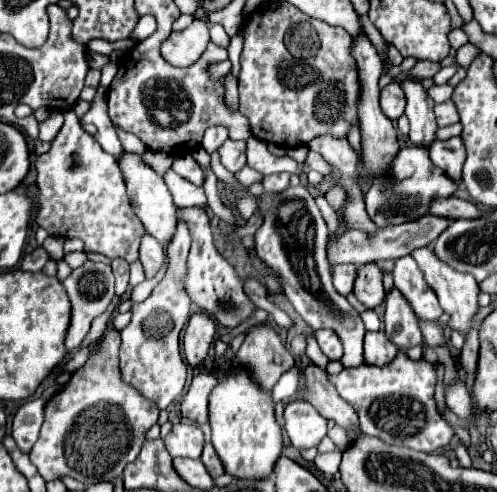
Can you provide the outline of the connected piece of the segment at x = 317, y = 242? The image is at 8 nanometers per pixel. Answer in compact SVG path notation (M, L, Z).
M255 183L247 193L259 199L257 211L263 217L263 225L255 233L257 255L281 277L287 299L311 329L333 329L339 335L345 349L341 357L343 367L359 367L363 363L365 325L359 313L331 283L331 269L327 267L327 225L315 199L305 185L287 187L281 195L271 195L263 191L261 183Z

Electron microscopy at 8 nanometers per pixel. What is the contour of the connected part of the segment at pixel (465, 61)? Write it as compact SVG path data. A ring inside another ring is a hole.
M467 43L467 45L463 45L463 47L457 51L457 63L463 65L463 67L469 67L469 63L475 59L477 53L479 53L479 49L477 49L475 45Z

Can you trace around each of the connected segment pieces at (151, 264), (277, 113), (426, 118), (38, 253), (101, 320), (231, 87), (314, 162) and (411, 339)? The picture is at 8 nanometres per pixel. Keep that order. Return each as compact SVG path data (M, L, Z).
M143 235L141 247L139 247L139 259L141 259L143 267L145 267L147 279L151 279L151 277L155 277L155 273L163 265L165 249L151 235Z
M281 1L277 11L253 13L245 25L245 45L241 55L241 73L239 73L239 107L241 113L251 121L251 131L257 139L299 147L307 145L317 135L335 135L347 137L347 129L357 121L357 99L359 99L359 79L357 65L349 53L353 37L347 35L341 27L331 27L321 19L313 19L291 3Z
M405 75L399 81L399 85L401 85L401 89L405 91L405 97L407 97L405 115L411 123L409 139L415 145L429 147L435 141L435 131L437 131L437 123L435 123L435 115L433 115L435 103L427 95L427 91L421 85L419 79L411 79L409 75Z
M38 246L31 254L24 256L23 261L21 261L20 269L30 272L41 271L49 258L49 255L43 247Z
M115 296L112 299L107 310L92 321L90 330L85 336L85 339L82 341L81 348L89 346L101 336L103 336L105 330L108 328L108 321L111 319L111 315L113 311L117 308L119 302L120 297Z
M231 73L225 79L225 89L227 89L227 101L231 103L231 107L237 109L237 81Z
M309 151L307 153L307 159L305 159L305 165L309 165L309 169L315 169L317 173L321 173L323 177L331 177L333 175L333 167L315 151Z
M393 287L387 293L383 323L385 323L385 335L399 349L407 349L423 343L423 337L419 331L419 319L413 307L409 305L409 301L403 297L403 293L397 291L397 287Z

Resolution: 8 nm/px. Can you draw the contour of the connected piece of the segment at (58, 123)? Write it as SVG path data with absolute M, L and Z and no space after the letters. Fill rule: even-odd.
M51 111L49 119L39 125L39 139L41 141L53 141L61 127L63 127L63 113L61 111Z

